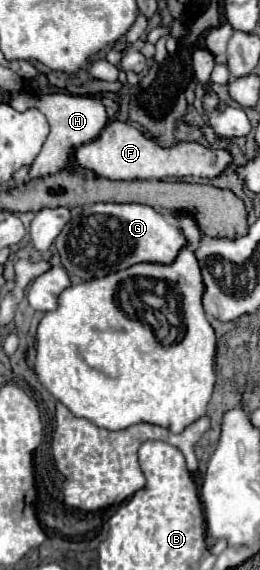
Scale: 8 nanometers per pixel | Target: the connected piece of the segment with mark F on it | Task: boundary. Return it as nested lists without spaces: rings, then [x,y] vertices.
[[[110,121],[98,139],[74,149],[74,161],[78,167],[92,171],[96,177],[114,181],[136,181],[136,179],[166,179],[175,177],[218,177],[230,163],[232,157],[224,149],[204,147],[200,143],[182,141],[170,149],[158,147],[152,139],[146,139],[134,125],[122,121]]]

